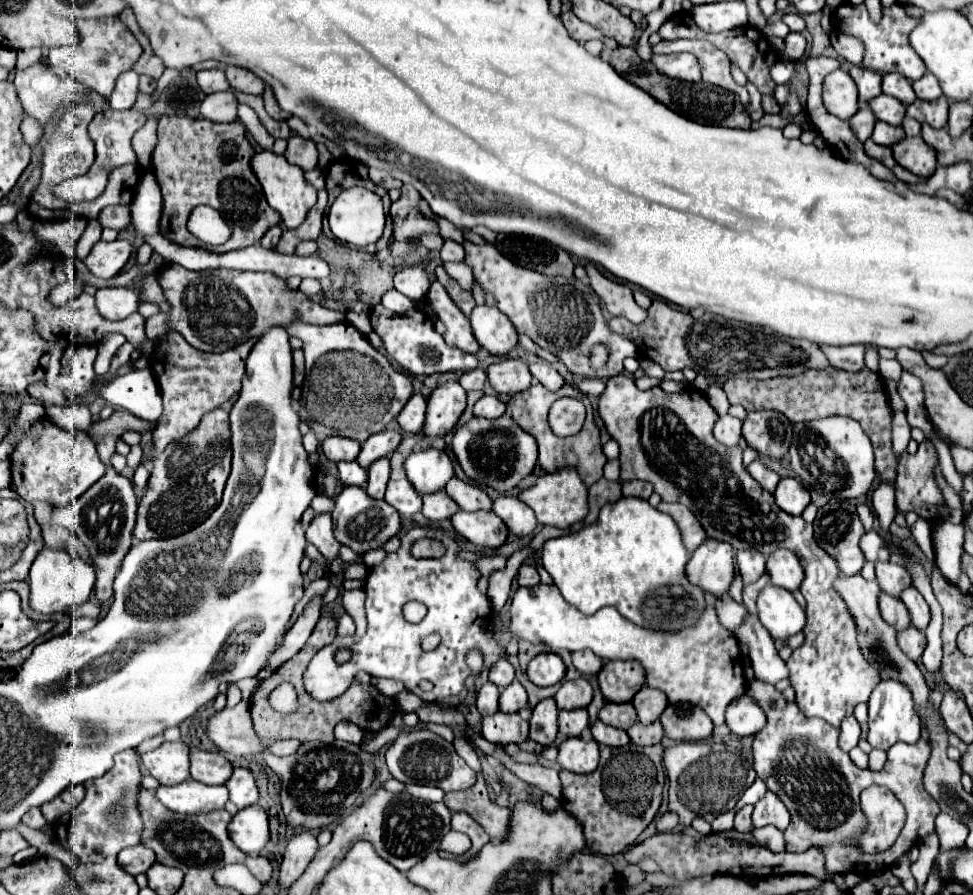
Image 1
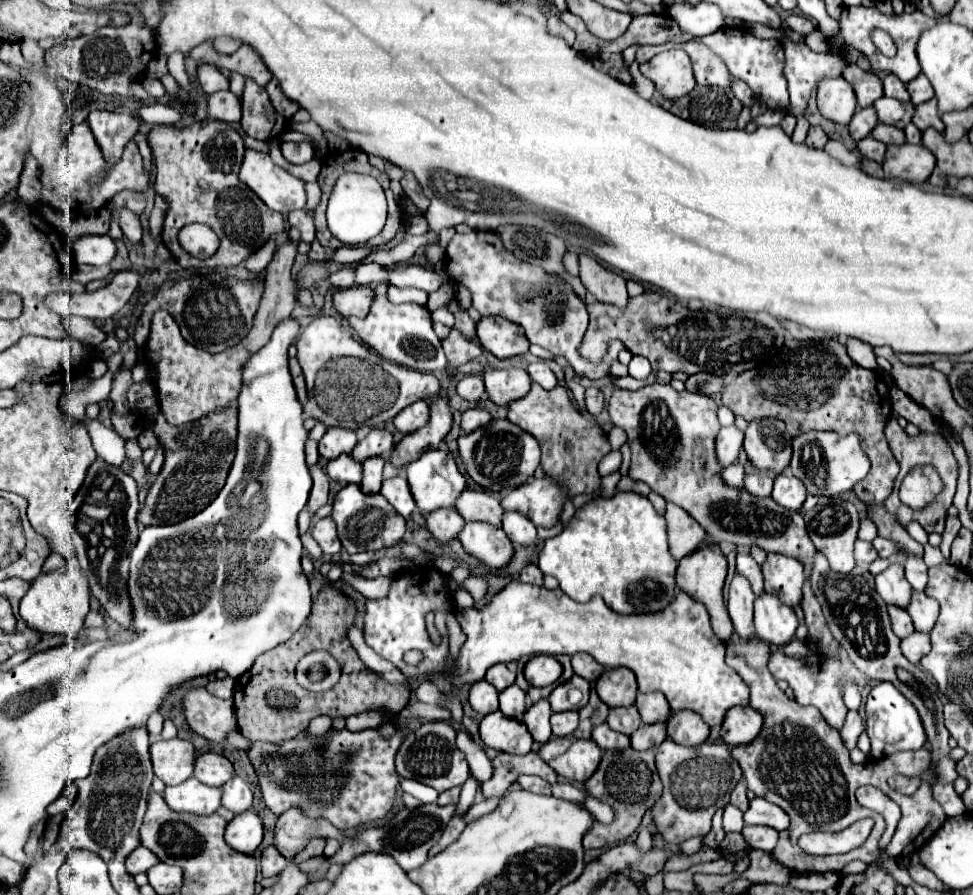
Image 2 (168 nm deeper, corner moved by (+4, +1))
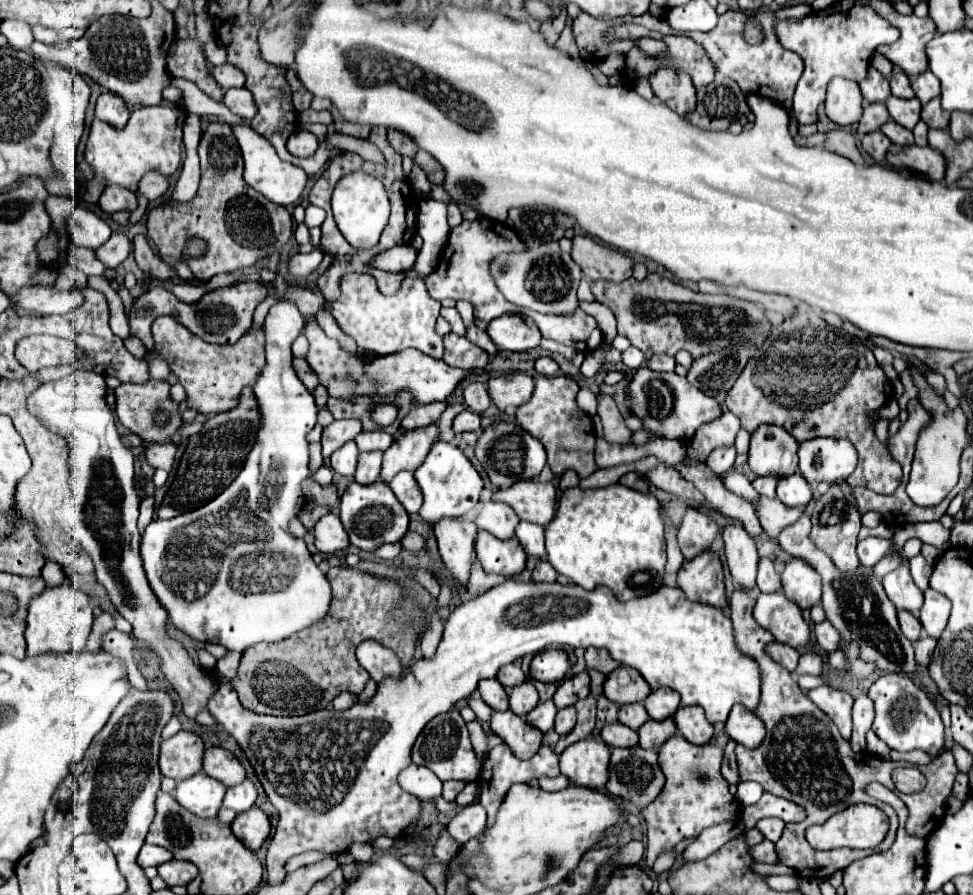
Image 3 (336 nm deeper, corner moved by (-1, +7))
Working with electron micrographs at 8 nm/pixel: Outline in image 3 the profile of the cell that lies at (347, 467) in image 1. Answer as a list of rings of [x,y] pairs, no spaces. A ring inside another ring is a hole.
[[[349,441],[345,447],[337,449],[331,455],[331,469],[335,473],[339,473],[339,475],[353,477],[355,475],[355,467],[357,467],[357,457],[359,457],[357,445],[355,445],[355,441]]]

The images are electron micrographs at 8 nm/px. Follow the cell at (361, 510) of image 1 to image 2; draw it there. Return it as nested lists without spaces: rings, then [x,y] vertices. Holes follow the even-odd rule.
[[[346,485],[334,499],[334,511],[332,519],[338,527],[338,539],[342,541],[342,547],[352,553],[362,551],[378,551],[394,547],[402,541],[406,531],[406,521],[402,515],[394,511],[394,507],[380,495],[364,495],[358,485]]]

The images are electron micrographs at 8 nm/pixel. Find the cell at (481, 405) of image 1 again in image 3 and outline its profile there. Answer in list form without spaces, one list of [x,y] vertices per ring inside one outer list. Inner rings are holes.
[[[463,411],[455,417],[453,421],[453,429],[457,433],[465,433],[465,431],[477,431],[481,427],[481,415],[475,411]]]

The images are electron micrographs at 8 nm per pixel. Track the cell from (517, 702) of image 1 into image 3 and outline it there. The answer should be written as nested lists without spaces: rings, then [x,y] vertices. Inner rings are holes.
[[[529,681],[515,685],[509,691],[509,709],[517,715],[527,715],[531,709],[537,707],[537,703],[539,703],[537,689]]]

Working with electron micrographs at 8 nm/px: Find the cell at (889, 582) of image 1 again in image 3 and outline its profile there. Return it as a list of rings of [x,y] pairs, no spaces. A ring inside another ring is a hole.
[[[901,565],[895,571],[887,573],[881,579],[887,597],[891,599],[891,603],[901,611],[911,611],[913,615],[919,615],[919,609],[923,605],[923,593],[915,587],[911,573],[909,573],[909,565]]]

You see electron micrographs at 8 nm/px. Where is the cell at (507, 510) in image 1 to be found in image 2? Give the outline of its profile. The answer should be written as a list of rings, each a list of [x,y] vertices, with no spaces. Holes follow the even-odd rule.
[[[506,511],[504,519],[502,519],[502,529],[508,535],[508,539],[514,545],[536,545],[538,543],[538,535],[536,535],[536,527],[532,525],[532,521],[516,511]]]

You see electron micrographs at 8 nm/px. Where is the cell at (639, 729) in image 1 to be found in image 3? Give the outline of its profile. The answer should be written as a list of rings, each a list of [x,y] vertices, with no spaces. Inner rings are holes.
[[[671,717],[663,719],[663,721],[649,719],[641,725],[641,729],[637,733],[639,733],[639,745],[643,749],[659,749],[671,735],[677,733],[677,727]]]

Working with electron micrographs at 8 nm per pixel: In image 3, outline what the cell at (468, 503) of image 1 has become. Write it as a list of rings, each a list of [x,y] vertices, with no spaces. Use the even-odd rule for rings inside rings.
[[[493,499],[481,501],[477,517],[475,517],[475,523],[479,525],[479,529],[485,529],[499,539],[513,537],[515,535],[513,529],[517,527],[517,521],[519,517],[509,505],[493,501]]]

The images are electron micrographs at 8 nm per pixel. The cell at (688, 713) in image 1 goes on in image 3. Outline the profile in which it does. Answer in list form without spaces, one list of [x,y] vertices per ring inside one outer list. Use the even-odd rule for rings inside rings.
[[[679,707],[673,715],[677,731],[695,745],[705,745],[713,737],[713,725],[705,719],[701,707]]]

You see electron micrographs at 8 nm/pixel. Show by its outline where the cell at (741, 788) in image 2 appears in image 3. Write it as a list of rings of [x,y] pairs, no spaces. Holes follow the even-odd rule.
[[[729,741],[727,743],[727,747],[725,747],[725,759],[723,759],[723,769],[721,769],[721,773],[723,773],[723,777],[731,783],[731,785],[739,785],[739,765],[737,765],[737,759],[735,759],[735,753],[733,753],[733,749],[735,749],[735,741]]]

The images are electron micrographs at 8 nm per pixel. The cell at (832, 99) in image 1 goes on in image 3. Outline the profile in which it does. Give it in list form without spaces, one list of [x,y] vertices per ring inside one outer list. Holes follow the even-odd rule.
[[[835,77],[827,89],[825,113],[833,123],[841,127],[855,125],[861,119],[861,101],[863,97],[855,81]]]

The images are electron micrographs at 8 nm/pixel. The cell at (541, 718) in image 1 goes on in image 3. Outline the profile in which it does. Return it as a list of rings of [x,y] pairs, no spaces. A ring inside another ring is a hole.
[[[547,699],[545,703],[539,703],[539,705],[527,715],[527,721],[529,721],[529,725],[537,727],[539,731],[547,733],[547,731],[553,729],[555,713],[557,713],[557,707],[555,707],[553,699]]]

